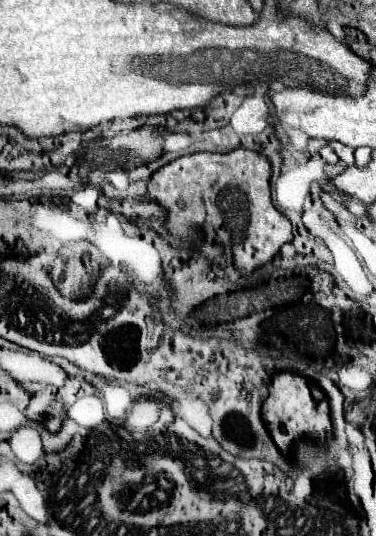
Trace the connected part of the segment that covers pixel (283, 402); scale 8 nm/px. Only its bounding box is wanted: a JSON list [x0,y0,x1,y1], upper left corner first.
[262,371,332,445]

